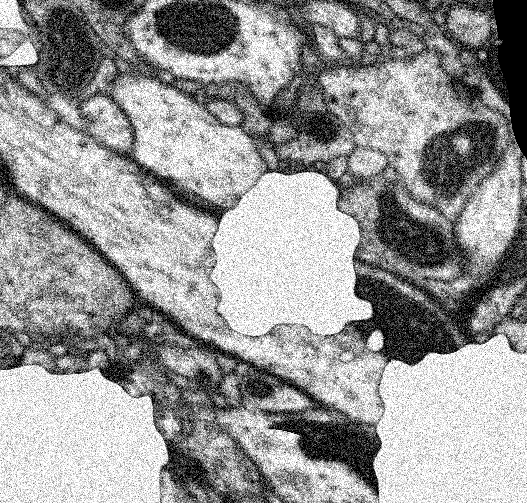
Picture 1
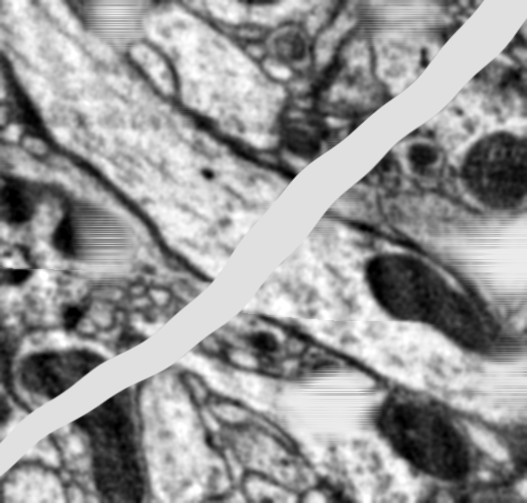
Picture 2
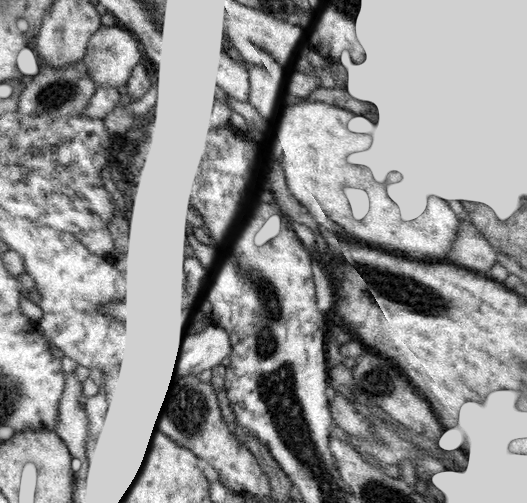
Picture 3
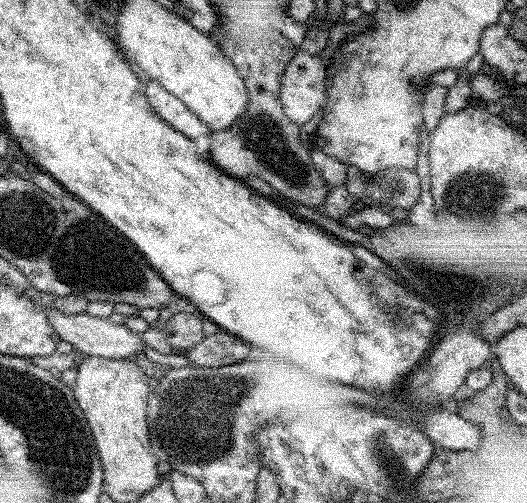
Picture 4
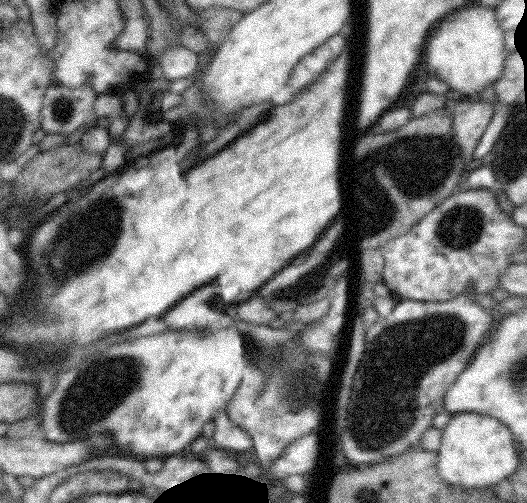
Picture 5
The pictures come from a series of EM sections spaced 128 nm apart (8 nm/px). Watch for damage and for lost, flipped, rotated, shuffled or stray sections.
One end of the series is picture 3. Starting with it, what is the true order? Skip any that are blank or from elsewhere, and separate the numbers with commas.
3, 1, 2, 5, 4

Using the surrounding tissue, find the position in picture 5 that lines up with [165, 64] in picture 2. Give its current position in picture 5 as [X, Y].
[303, 54]

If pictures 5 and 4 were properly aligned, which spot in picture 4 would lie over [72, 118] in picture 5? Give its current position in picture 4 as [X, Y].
[398, 189]

